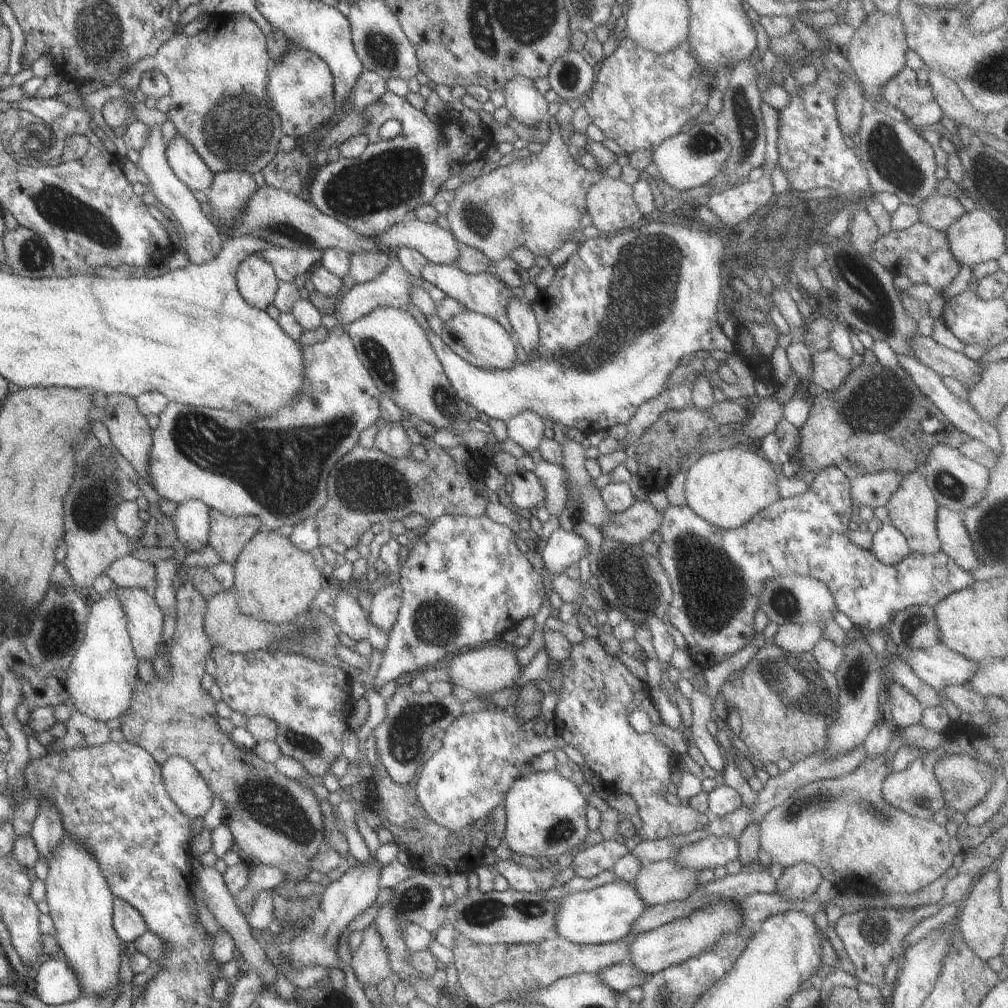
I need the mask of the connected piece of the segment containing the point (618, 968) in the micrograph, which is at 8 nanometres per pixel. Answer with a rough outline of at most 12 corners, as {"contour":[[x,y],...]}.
{"contour":[[628,962],[599,969],[604,985],[622,993],[640,987],[651,975]]}

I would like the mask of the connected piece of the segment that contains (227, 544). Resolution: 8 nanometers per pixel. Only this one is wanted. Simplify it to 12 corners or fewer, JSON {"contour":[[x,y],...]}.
{"contour":[[208,510],[208,545],[231,566],[262,524]]}

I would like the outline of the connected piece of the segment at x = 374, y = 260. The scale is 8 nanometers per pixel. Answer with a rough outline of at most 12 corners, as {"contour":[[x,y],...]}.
{"contour":[[385,251],[350,255],[356,283],[373,280],[388,265]]}

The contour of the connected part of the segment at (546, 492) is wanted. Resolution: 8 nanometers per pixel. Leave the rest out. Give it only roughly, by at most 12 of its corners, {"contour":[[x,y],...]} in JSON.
{"contour":[[545,461],[532,472],[542,486],[542,506],[558,516],[567,490],[559,465]]}

